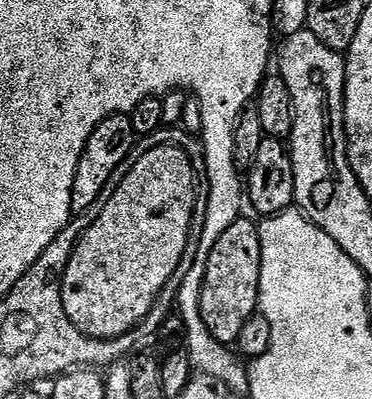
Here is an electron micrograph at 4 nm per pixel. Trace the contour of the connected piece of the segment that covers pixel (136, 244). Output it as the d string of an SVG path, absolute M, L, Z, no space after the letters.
M152 147L144 157L139 158L134 169L127 173L113 197L107 201L98 221L94 221L80 237L66 265L60 288L62 305L72 324L91 339L113 339L137 330L142 317L150 313L158 301L158 293L162 293L166 281L170 281L174 269L178 269L182 253L186 253L190 245L194 235L192 214L196 210L196 177L189 171L184 155Z

